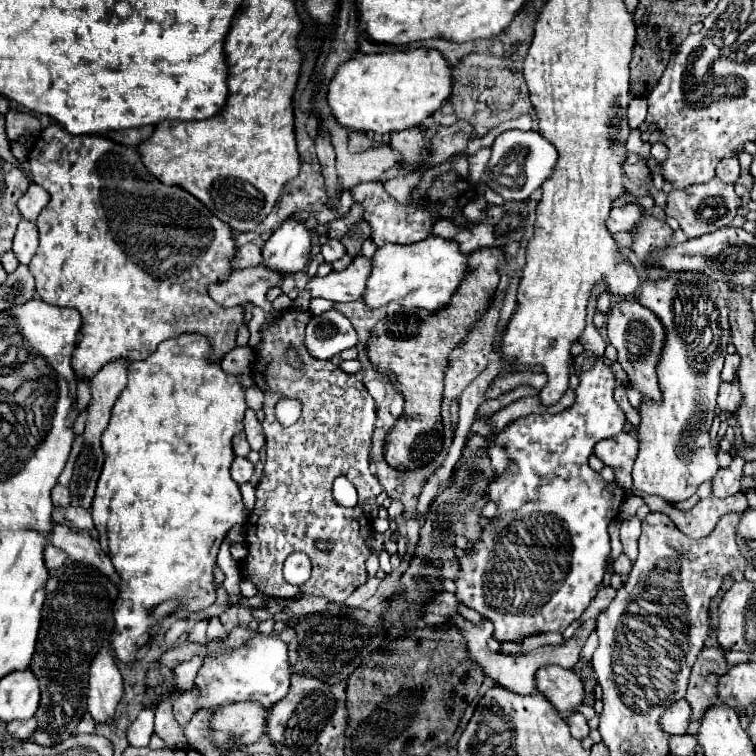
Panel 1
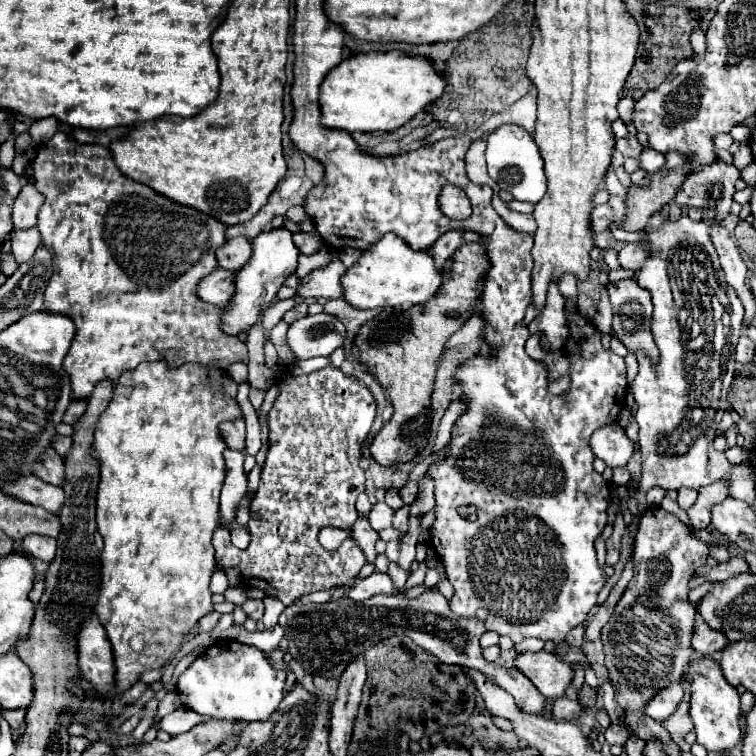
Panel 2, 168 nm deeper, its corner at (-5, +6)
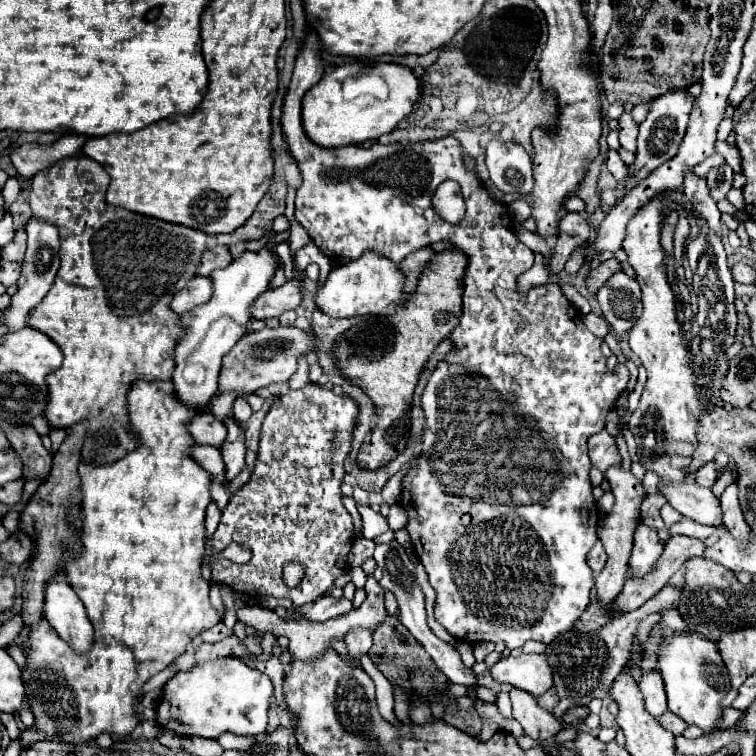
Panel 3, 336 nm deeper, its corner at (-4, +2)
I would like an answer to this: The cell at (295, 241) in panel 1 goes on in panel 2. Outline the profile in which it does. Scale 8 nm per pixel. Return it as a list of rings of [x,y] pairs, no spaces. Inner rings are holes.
[[[283,227],[257,235],[251,241],[251,247],[253,247],[253,251],[251,251],[249,261],[235,275],[235,297],[233,297],[233,301],[229,301],[229,305],[223,307],[223,313],[221,313],[221,329],[231,337],[235,337],[243,331],[249,331],[253,327],[253,323],[257,323],[261,309],[265,309],[267,303],[271,303],[275,299],[279,287],[297,269],[299,251],[293,245],[291,233]]]

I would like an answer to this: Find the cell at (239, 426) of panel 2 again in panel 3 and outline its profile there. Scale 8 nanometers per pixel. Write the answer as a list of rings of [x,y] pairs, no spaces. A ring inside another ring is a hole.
[[[208,409],[198,411],[198,415],[192,419],[190,425],[192,437],[202,443],[202,445],[212,445],[212,447],[222,447],[226,441],[226,427],[220,419],[216,419]]]

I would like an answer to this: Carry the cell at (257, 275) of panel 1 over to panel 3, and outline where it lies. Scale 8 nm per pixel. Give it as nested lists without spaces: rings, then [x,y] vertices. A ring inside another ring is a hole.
[[[198,275],[198,277],[194,277],[194,281],[190,281],[190,285],[186,285],[186,289],[182,289],[182,295],[180,295],[180,291],[176,293],[170,307],[180,315],[188,313],[190,309],[210,301],[212,289],[214,289],[214,283],[210,281],[210,277]]]

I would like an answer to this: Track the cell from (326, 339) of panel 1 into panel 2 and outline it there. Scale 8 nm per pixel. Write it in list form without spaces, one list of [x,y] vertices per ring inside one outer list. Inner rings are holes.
[[[327,313],[307,315],[289,325],[287,347],[297,359],[327,357],[345,341],[345,325]]]

